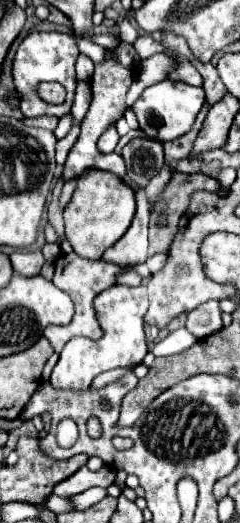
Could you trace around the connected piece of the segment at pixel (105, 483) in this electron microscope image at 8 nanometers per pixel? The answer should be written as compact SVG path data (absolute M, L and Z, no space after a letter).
M87 466L79 468L69 480L63 480L61 484L57 484L57 488L53 490L57 496L75 496L85 492L87 488L93 486L101 486L101 488L109 488L109 466L103 466L97 472L91 472Z

